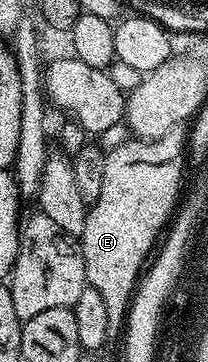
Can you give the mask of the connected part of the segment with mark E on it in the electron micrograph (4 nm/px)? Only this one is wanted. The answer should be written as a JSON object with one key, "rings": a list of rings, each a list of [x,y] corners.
{"rings":[[[131,138],[115,150],[109,150],[105,157],[100,195],[88,207],[85,228],[79,237],[85,278],[88,287],[98,290],[106,303],[107,332],[111,338],[118,337],[126,323],[140,274],[148,261],[147,256],[161,228],[163,230],[168,225],[181,194],[179,188],[181,174],[185,172],[185,144],[182,139],[173,139],[143,141]]]}

